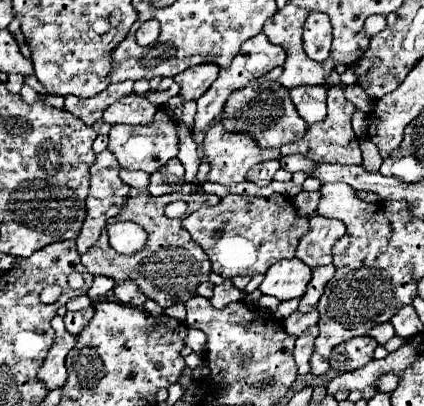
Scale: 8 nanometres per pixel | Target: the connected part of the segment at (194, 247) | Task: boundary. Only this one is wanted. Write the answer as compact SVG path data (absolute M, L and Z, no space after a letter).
M184 184L180 190L176 190L172 194L164 194L160 198L156 198L156 196L144 192L144 190L130 188L130 194L128 194L128 200L126 200L124 208L112 220L114 222L128 220L128 222L140 224L148 232L146 246L132 256L118 254L108 244L108 232L104 230L100 234L100 240L92 246L92 250L88 250L82 256L82 264L88 268L88 272L92 276L110 276L110 278L116 280L116 284L132 280L140 286L140 292L144 292L146 298L154 300L162 308L168 308L176 302L186 302L192 296L196 296L196 288L202 282L208 280L210 260L202 252L202 248L192 240L188 230L182 228L182 218L168 218L164 214L166 204L170 204L174 200L184 200L188 204L186 214L192 214L194 210L200 210L204 204L206 206L216 206L220 202L218 196L206 194L200 184Z

